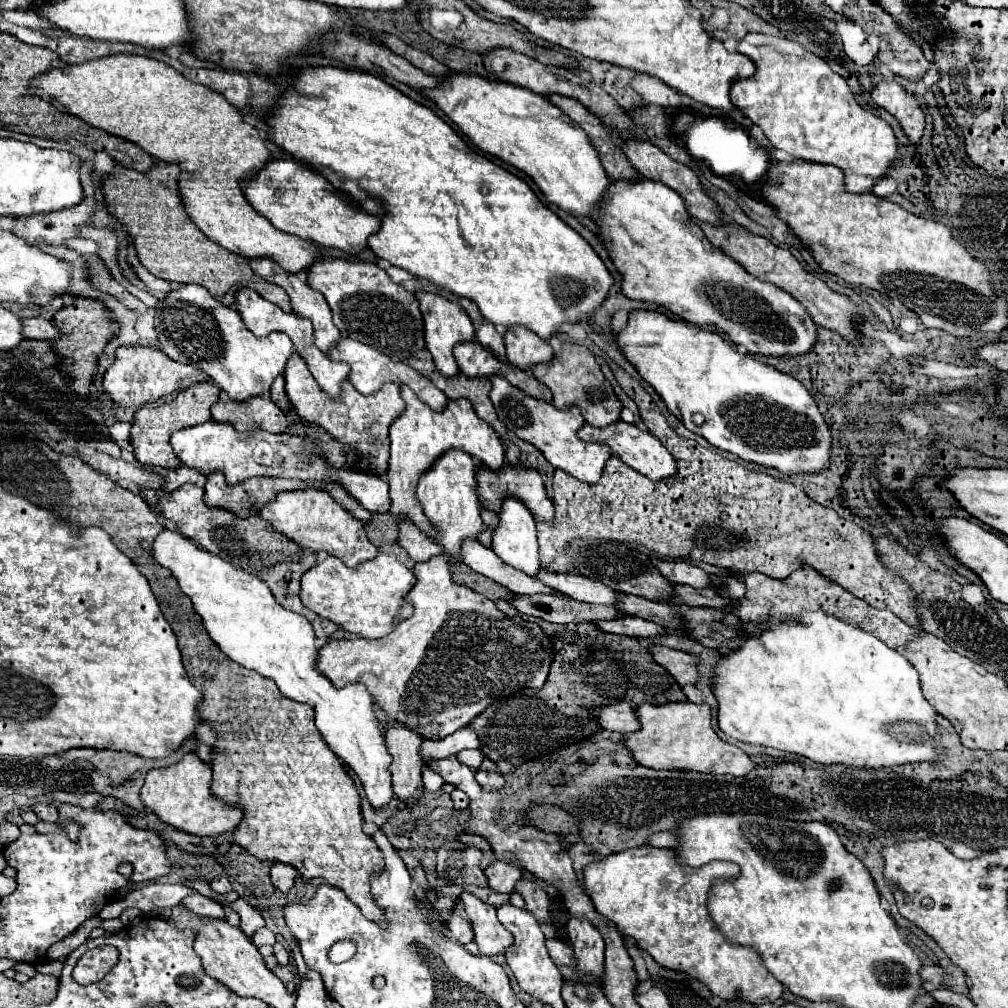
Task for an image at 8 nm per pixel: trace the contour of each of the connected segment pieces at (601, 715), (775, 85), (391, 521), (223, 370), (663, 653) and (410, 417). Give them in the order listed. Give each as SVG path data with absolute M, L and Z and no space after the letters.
M621 701L621 703L597 709L595 711L595 719L599 721L599 725L603 729L617 731L621 735L635 733L637 727L639 727L639 721L637 721L637 715L635 715L635 707L629 701Z
M749 33L739 43L737 51L751 57L757 65L757 71L753 77L737 81L731 87L731 101L737 109L743 111L745 117L761 127L775 149L781 149L797 159L841 167L845 171L845 187L849 193L869 193L871 187L881 177L885 177L885 171L897 159L897 139L893 129L887 125L887 121L863 109L855 101L855 95L851 93L845 77L831 71L825 59L809 53L807 49L797 45L797 41L759 33Z
M371 513L371 519L365 523L365 535L373 545L397 543L397 523L391 513Z
M183 285L159 301L155 329L165 355L183 365L203 369L233 401L249 401L251 397L267 395L295 351L293 341L285 333L271 333L257 339L245 327L237 309L219 303L201 285Z
M653 645L651 653L659 665L663 665L673 677L677 677L679 685L699 681L699 657L691 653L679 653L669 647L659 647L659 645Z
M401 385L401 397L405 399L407 407L399 419L393 421L389 429L391 437L391 457L389 457L389 495L391 495L391 513L405 513L411 521L424 533L433 535L435 529L431 527L429 520L425 517L423 510L417 500L416 486L419 477L431 469L431 465L449 449L461 449L469 453L473 459L483 463L489 469L501 469L505 463L505 447L497 433L477 417L475 409L467 399L449 401L445 411L437 413L429 409L423 401L415 397L415 393Z

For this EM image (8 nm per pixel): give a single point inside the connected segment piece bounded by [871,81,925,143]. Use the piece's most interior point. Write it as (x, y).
(890, 95)

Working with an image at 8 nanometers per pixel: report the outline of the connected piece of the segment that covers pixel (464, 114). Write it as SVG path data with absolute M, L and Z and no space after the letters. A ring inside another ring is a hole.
M453 73L439 89L425 95L485 153L491 153L527 173L549 203L575 217L593 219L613 179L605 173L599 153L587 133L543 95L503 81Z

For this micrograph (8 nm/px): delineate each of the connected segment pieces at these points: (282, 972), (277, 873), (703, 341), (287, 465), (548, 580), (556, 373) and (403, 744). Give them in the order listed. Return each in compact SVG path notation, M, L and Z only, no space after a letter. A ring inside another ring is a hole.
M275 967L273 969L273 973L285 983L285 987L289 989L289 991L295 991L295 975L293 975L293 971L291 971L291 967Z
M275 863L271 867L271 883L275 885L275 889L279 889L281 893L287 893L291 887L293 887L293 881L295 881L295 875L297 871L289 865L283 865L283 863Z
M655 311L629 313L627 327L615 337L623 355L661 395L669 413L677 415L689 431L705 437L713 447L729 451L743 461L773 467L783 475L819 473L827 469L831 461L831 429L809 391L797 379L777 371L771 365L765 365L763 361L757 361L751 355L735 351L715 331L707 331L685 321L673 321ZM697 413L705 417L701 425L695 425L693 421L693 415Z
M207 421L195 427L179 429L171 435L171 447L181 463L201 475L211 475L221 471L227 485L243 483L255 475L267 477L295 477L295 479L315 479L315 481L333 481L327 473L327 463L323 457L305 455L303 451L313 447L309 439L295 437L289 433L267 433L267 431L245 431L239 433L229 423Z
M539 571L537 579L541 579L545 585L557 589L559 593L585 601L585 603L601 603L601 605L613 605L621 593L615 589L609 589L609 585L601 585L601 581L587 579L583 575L559 575L559 573L549 573L549 571Z
M563 343L563 349L559 355L553 357L551 363L547 365L535 365L531 367L533 375L545 383L551 393L553 393L553 405L557 409L569 409L573 405L577 405L581 409L581 413L585 415L585 421L593 427L607 427L619 421L623 403L617 399L617 395L613 393L609 381L605 379L605 375L601 373L595 355L579 343Z
M401 725L401 727L389 727L385 731L385 741L389 753L393 755L391 763L393 791L401 801L413 803L423 795L421 771L425 767L425 761L419 749L425 737L419 731Z

